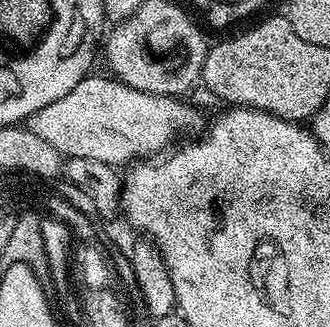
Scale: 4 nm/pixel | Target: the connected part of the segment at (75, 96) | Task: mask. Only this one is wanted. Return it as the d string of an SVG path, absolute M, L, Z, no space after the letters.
M89 76L78 84L74 84L74 88L70 88L70 92L66 92L66 96L62 96L62 100L54 100L54 104L46 104L46 108L42 108L37 114L32 115L30 129L38 136L42 136L65 159L102 160L111 166L124 168L137 160L148 160L153 156L163 155L173 145L171 142L179 134L188 134L191 130L199 128L199 112L190 103L183 102L186 101L183 97L147 94L124 85L115 77L107 77Z

